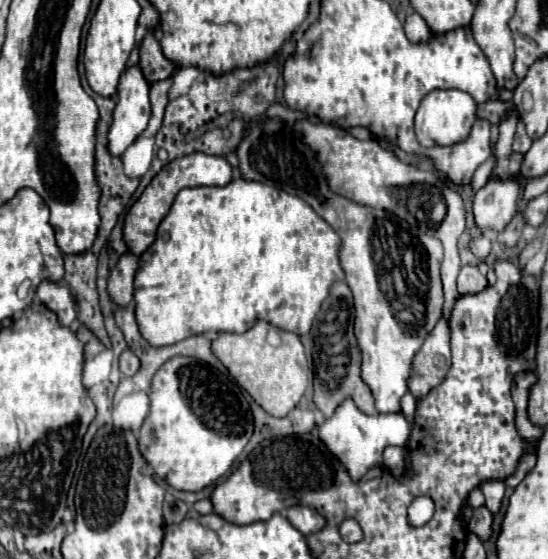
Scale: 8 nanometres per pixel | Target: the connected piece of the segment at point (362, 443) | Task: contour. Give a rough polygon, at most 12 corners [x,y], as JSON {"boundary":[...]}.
{"boundary":[[348,397],[320,439],[360,479],[386,445],[404,447],[400,413],[362,413]]}

